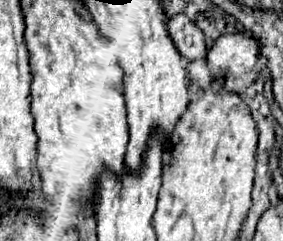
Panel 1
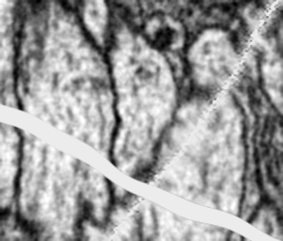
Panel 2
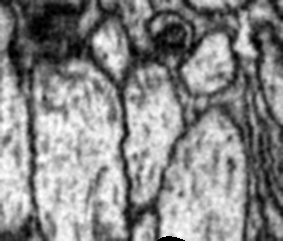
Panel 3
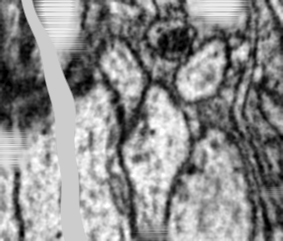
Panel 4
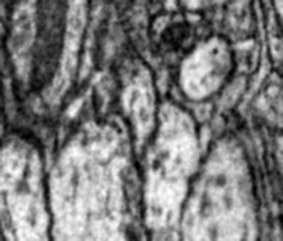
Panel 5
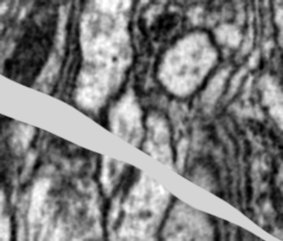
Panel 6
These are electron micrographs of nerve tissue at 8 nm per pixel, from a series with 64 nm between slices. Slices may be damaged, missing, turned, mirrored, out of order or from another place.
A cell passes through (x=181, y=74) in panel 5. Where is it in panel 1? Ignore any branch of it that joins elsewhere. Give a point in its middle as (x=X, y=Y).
(x=234, y=59)

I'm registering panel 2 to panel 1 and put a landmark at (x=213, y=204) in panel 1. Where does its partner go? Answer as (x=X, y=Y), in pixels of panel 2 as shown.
(x=205, y=192)

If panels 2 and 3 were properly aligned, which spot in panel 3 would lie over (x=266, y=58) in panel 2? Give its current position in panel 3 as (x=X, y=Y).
(x=266, y=72)

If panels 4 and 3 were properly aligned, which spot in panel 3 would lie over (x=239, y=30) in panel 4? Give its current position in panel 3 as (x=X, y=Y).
(x=233, y=25)

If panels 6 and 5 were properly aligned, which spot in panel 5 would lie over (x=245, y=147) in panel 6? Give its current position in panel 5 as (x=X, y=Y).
(x=263, y=144)

